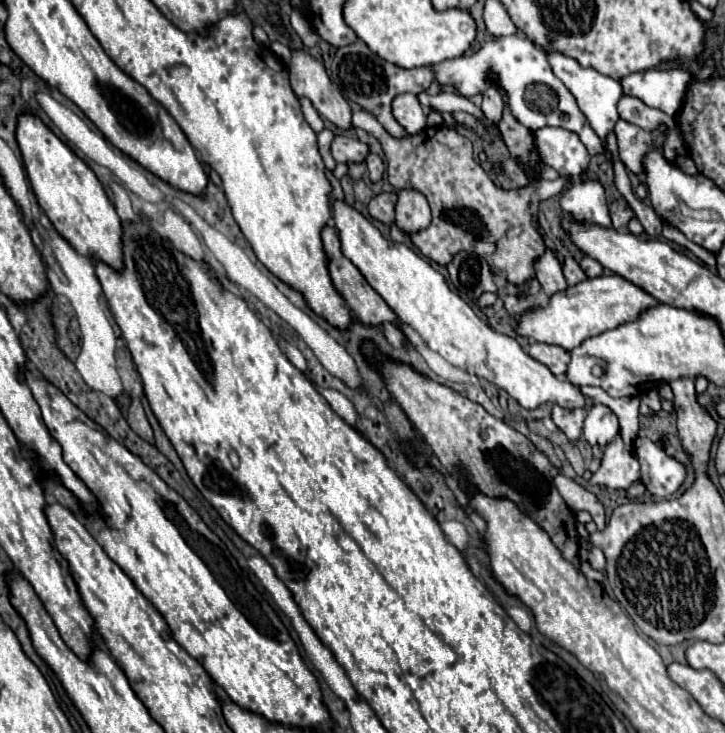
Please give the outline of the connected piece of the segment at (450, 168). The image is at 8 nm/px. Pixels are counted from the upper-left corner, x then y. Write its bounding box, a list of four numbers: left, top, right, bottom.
[351,109,571,285]

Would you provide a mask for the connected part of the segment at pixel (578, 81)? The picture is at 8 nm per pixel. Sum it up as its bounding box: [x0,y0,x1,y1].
[545,49,623,141]

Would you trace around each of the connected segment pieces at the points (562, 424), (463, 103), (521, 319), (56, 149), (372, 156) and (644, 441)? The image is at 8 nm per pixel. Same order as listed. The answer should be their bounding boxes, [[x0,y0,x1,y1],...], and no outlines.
[[553,405,587,441],[417,91,481,119],[515,275,657,351],[15,113,121,269],[365,153,385,181],[633,437,687,497]]

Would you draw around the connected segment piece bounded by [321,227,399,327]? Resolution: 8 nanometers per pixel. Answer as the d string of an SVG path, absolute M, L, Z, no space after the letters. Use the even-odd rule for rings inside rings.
M325 227L323 233L323 247L325 247L325 253L327 253L327 265L329 265L329 275L331 275L331 281L335 285L335 289L343 295L343 299L347 301L347 305L353 309L355 317L363 323L363 325L373 325L373 327L381 327L383 323L391 323L395 327L399 327L399 317L391 311L391 307L371 289L371 285L365 281L365 277L359 273L359 269L343 257L341 249L339 249L339 239L337 239L337 231L333 227Z

